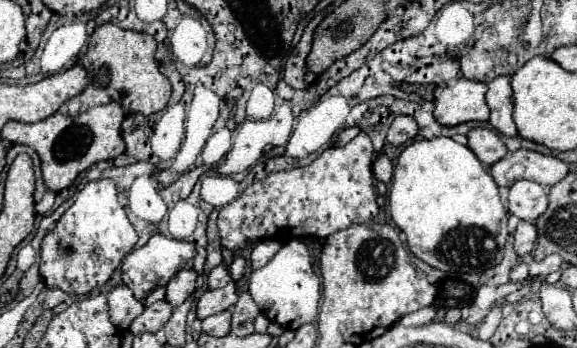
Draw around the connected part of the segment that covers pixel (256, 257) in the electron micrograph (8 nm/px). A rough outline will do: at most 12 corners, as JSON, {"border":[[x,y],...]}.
{"border":[[266,239],[252,249],[252,269],[264,267],[278,251],[280,243]]}

